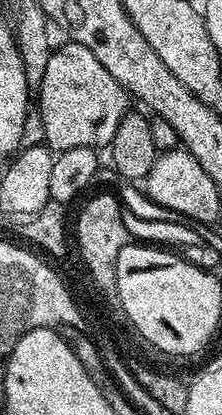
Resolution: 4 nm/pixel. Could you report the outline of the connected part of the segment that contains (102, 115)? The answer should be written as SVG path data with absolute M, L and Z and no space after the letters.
M67 40L53 50L45 68L43 85L36 98L36 109L42 116L42 133L51 150L61 151L72 147L97 150L98 145L109 146L128 112L128 94L88 47Z

